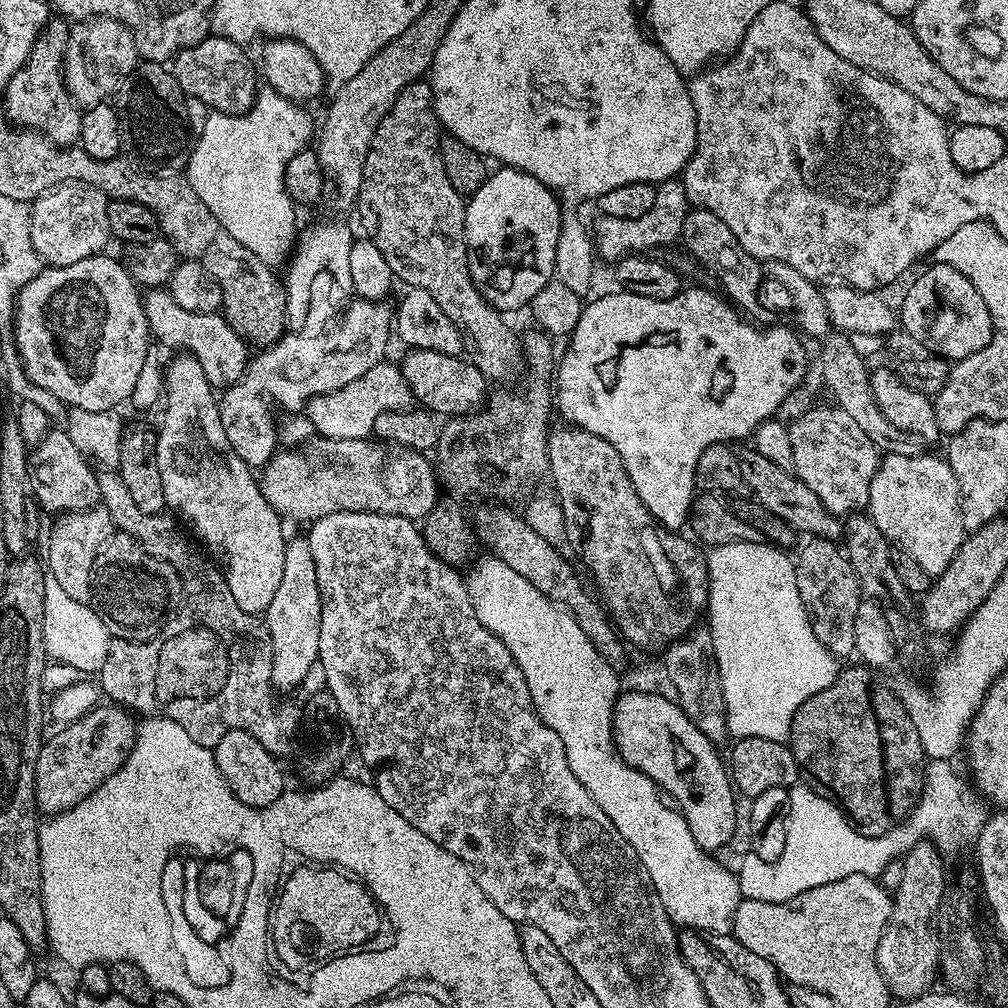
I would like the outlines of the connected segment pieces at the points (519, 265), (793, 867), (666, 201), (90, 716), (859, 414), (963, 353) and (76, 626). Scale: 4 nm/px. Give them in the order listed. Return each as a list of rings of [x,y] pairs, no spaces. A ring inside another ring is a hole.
[[[500,166],[464,205],[464,241],[468,247],[470,274],[478,290],[495,308],[503,312],[529,305],[542,286],[555,275],[556,244],[560,230],[560,208],[556,193],[538,178],[517,168]]]
[[[928,760],[928,761],[927,761],[927,763],[925,763],[925,766],[924,766],[924,789],[923,789],[923,790],[922,790],[922,794],[921,794],[921,795],[920,795],[920,801],[918,801],[918,802],[917,802],[917,803],[916,803],[916,804],[915,804],[915,805],[914,805],[914,806],[913,806],[913,808],[912,808],[912,813],[910,813],[910,814],[909,814],[909,816],[908,816],[908,817],[906,817],[906,819],[904,819],[904,820],[902,820],[902,821],[900,821],[900,823],[899,823],[899,824],[897,824],[897,825],[896,825],[896,827],[895,827],[895,828],[892,828],[892,829],[890,829],[890,830],[889,830],[889,832],[888,832],[888,833],[886,833],[886,834],[885,834],[885,835],[884,835],[884,836],[863,836],[863,834],[861,834],[861,833],[860,833],[860,832],[858,832],[858,831],[856,831],[856,829],[855,829],[855,828],[853,828],[853,827],[852,827],[852,825],[851,825],[851,824],[849,824],[849,823],[848,823],[848,817],[847,817],[847,816],[845,816],[845,815],[844,815],[844,813],[843,813],[843,812],[841,812],[841,811],[840,811],[840,809],[839,809],[839,808],[837,808],[837,807],[836,807],[836,805],[835,805],[835,804],[833,804],[833,803],[832,803],[832,801],[831,801],[831,800],[827,800],[827,799],[826,799],[826,798],[825,798],[825,797],[824,797],[824,796],[819,796],[819,795],[818,795],[818,794],[817,794],[817,792],[816,792],[816,791],[815,791],[815,790],[813,790],[813,788],[809,788],[809,787],[808,787],[808,785],[807,785],[807,783],[804,783],[804,782],[797,782],[797,783],[795,783],[795,784],[793,784],[793,785],[792,785],[792,787],[791,787],[791,788],[789,788],[789,789],[788,789],[788,797],[789,797],[789,798],[790,798],[790,814],[789,814],[789,815],[788,815],[788,829],[787,829],[787,830],[786,830],[786,850],[782,850],[782,858],[778,858],[778,859],[777,859],[777,860],[775,860],[775,861],[774,861],[774,863],[773,863],[773,864],[766,864],[766,863],[763,863],[763,862],[753,862],[753,861],[752,861],[752,860],[751,860],[751,859],[748,859],[748,860],[749,860],[749,861],[748,861],[748,860],[744,860],[744,861],[742,861],[742,862],[741,862],[741,864],[740,864],[740,868],[739,868],[739,867],[738,867],[738,879],[739,879],[739,881],[740,881],[740,895],[741,895],[741,897],[744,897],[744,898],[751,898],[751,899],[753,899],[753,900],[761,900],[761,901],[762,901],[762,902],[786,902],[786,901],[787,901],[787,900],[789,900],[789,899],[790,899],[790,898],[794,898],[794,897],[795,897],[795,896],[797,896],[797,895],[798,895],[798,894],[802,894],[802,893],[803,893],[803,892],[805,892],[805,891],[806,891],[806,890],[814,890],[814,886],[826,886],[826,885],[827,885],[827,884],[829,884],[829,883],[830,883],[830,882],[838,882],[838,878],[846,878],[846,877],[847,877],[847,876],[849,876],[849,875],[850,875],[850,874],[862,874],[862,875],[863,875],[863,876],[875,876],[875,877],[879,877],[879,875],[880,875],[880,873],[882,873],[882,872],[886,872],[886,871],[888,871],[888,869],[889,869],[889,868],[891,868],[891,867],[893,867],[893,865],[895,865],[895,864],[896,864],[896,863],[897,863],[897,861],[899,861],[899,860],[900,860],[900,859],[901,859],[901,858],[903,858],[903,857],[904,857],[904,856],[905,856],[905,855],[907,855],[907,853],[908,853],[908,851],[909,851],[909,850],[910,850],[910,849],[912,849],[912,847],[913,847],[913,846],[915,846],[915,844],[918,844],[918,843],[921,843],[921,842],[931,842],[931,843],[933,843],[933,844],[935,844],[935,846],[936,846],[936,849],[937,849],[937,850],[938,850],[938,851],[940,851],[940,854],[941,854],[941,856],[943,856],[943,857],[945,857],[945,858],[951,858],[951,856],[956,856],[956,855],[958,855],[958,854],[959,854],[959,852],[964,852],[964,851],[966,851],[966,850],[967,850],[967,848],[968,848],[968,851],[969,851],[969,850],[972,850],[972,849],[975,849],[975,846],[976,846],[976,843],[977,843],[977,842],[978,842],[978,838],[979,838],[979,837],[980,837],[980,832],[981,832],[981,831],[982,831],[982,829],[983,829],[983,828],[984,828],[984,822],[985,822],[985,819],[986,819],[986,816],[985,816],[985,813],[983,813],[983,814],[982,814],[982,813],[980,813],[980,812],[979,812],[979,810],[978,810],[978,809],[976,809],[976,808],[975,808],[975,806],[974,806],[974,805],[972,805],[972,796],[973,796],[973,793],[972,793],[972,792],[971,792],[971,791],[970,791],[970,788],[969,788],[969,785],[968,785],[968,784],[967,784],[967,783],[966,783],[966,780],[965,780],[965,784],[966,784],[966,785],[964,785],[964,780],[963,780],[963,778],[962,778],[962,777],[960,777],[960,776],[959,776],[959,774],[958,774],[958,773],[956,773],[956,768],[955,768],[955,766],[954,766],[954,765],[955,765],[955,763],[953,763],[953,761],[952,761],[952,760]]]
[[[683,179],[664,180],[657,187],[654,206],[650,206],[650,210],[647,214],[642,214],[642,218],[623,220],[601,215],[595,217],[595,253],[601,261],[615,262],[633,254],[651,253],[654,250],[651,248],[664,248],[667,244],[677,243],[680,240],[682,226],[686,222],[689,211],[690,205]]]
[[[97,706],[76,721],[70,721],[57,727],[57,732],[52,737],[49,735],[41,743],[34,774],[36,807],[41,813],[55,814],[78,806],[78,802],[82,802],[90,794],[94,794],[94,790],[98,790],[98,786],[102,786],[102,782],[106,782],[106,778],[110,778],[110,774],[117,772],[126,762],[130,750],[136,745],[138,720],[129,709],[123,706],[108,707],[112,708]]]
[[[833,331],[821,341],[821,344],[820,370],[829,392],[835,399],[833,400],[835,405],[846,411],[846,414],[849,414],[850,418],[865,431],[866,436],[874,442],[877,451],[885,455],[890,453],[906,454],[907,456],[921,455],[924,444],[920,437],[898,430],[882,414],[882,410],[872,393],[872,377],[869,369],[864,369],[865,357],[860,356],[857,350],[854,350],[848,334]]]
[[[933,263],[931,267],[928,276],[920,276],[912,284],[916,304],[909,306],[908,321],[905,324],[903,321],[902,328],[926,348],[924,350],[949,362],[978,354],[994,335],[990,310],[986,310],[982,294],[974,290],[974,282],[970,282],[966,274],[958,274],[958,270],[945,264]]]
[[[54,574],[43,576],[43,642],[47,657],[78,668],[84,674],[96,674],[106,660],[112,637],[105,623],[89,603],[74,601],[56,581]]]

